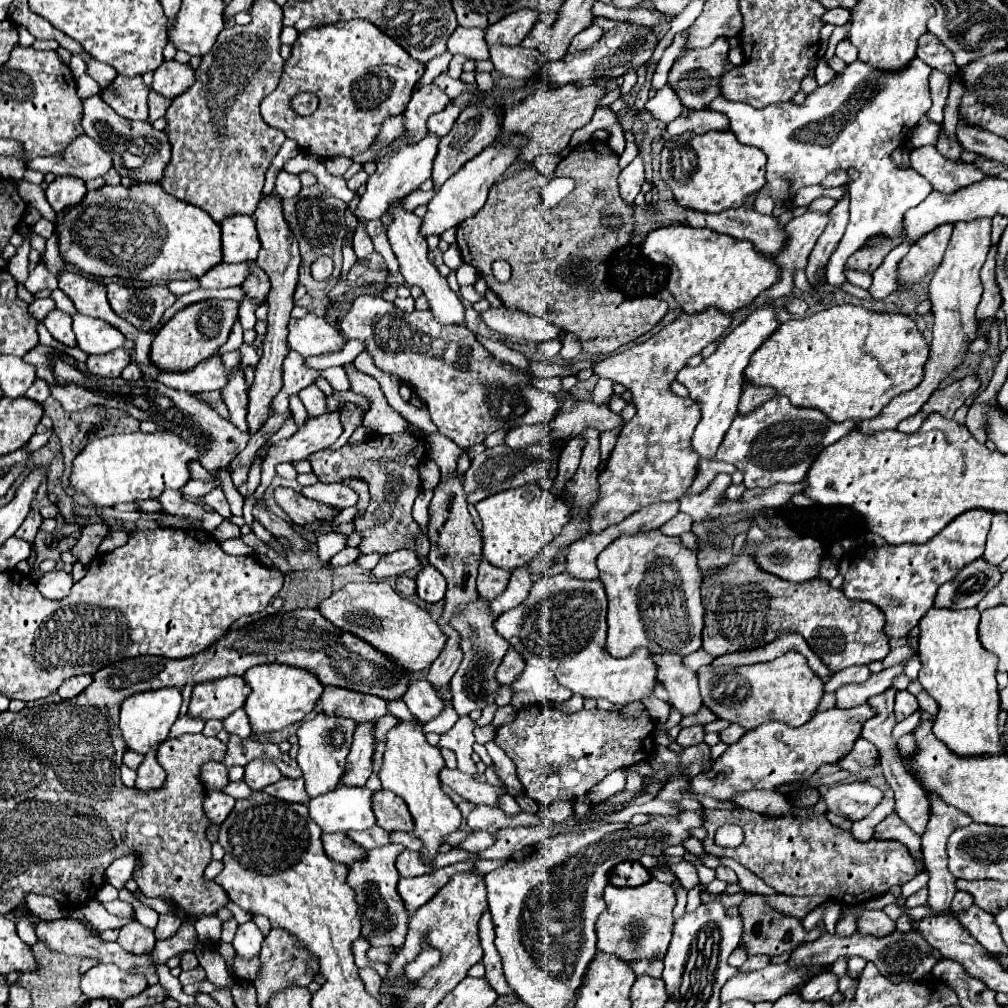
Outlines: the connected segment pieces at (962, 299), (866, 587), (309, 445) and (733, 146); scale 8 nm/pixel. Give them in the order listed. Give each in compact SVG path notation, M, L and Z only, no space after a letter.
M973 219L971 223L955 223L949 247L945 251L945 259L935 271L931 285L929 285L929 295L933 303L933 341L931 341L931 359L925 363L925 375L923 381L907 393L901 393L895 397L883 413L879 413L873 419L861 421L859 427L863 433L875 433L875 431L885 431L885 429L895 429L897 423L909 415L915 415L923 403L929 399L929 395L939 387L939 383L959 367L967 345L977 337L977 319L975 319L975 309L981 301L981 293L977 295L977 283L979 271L987 259L991 247L991 219Z
M971 509L971 513L963 513L963 517L951 521L951 525L927 541L927 545L863 545L845 551L839 559L839 575L845 579L843 593L849 599L877 605L887 619L887 637L907 637L919 619L933 607L939 585L953 579L963 567L983 555L991 517L993 513L987 513L987 509Z
M325 413L325 415L319 415L319 417L307 417L307 419L305 419L305 423L303 423L303 425L301 425L301 427L295 431L295 435L291 435L289 439L281 439L279 443L275 443L275 445L269 449L269 453L267 453L267 457L265 457L265 461L263 461L261 485L257 487L255 495L245 499L243 517L246 524L250 527L252 526L254 520L252 514L254 504L259 497L263 497L265 489L271 485L271 479L275 477L275 465L277 465L277 463L283 463L283 461L291 463L291 461L307 459L311 453L321 451L321 449L325 449L325 447L331 447L331 445L333 445L333 443L339 439L339 435L341 435L341 433L343 433L343 429L341 429L341 421L339 421L339 413Z
M707 131L703 135L683 133L665 141L661 151L661 177L683 207L719 213L729 207L741 207L749 193L755 193L765 185L765 161L767 157L761 149L739 143L739 139L731 131Z

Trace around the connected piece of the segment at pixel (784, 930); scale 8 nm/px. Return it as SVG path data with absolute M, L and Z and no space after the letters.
M751 895L747 897L741 907L739 907L739 913L743 917L743 945L747 947L749 955L757 955L757 953L765 953L765 955L781 955L783 951L789 951L789 949L795 949L799 943L809 943L809 941L815 941L819 937L819 931L813 929L811 933L807 933L801 925L801 921L793 919L793 917L787 917L787 915L781 915L777 913L775 909L771 909L759 895Z

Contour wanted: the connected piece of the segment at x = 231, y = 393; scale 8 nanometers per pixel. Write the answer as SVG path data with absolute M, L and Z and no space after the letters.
M237 371L233 373L231 381L221 389L223 393L223 401L229 409L229 419L235 427L239 427L241 433L247 433L249 435L249 425L245 421L247 417L247 387L245 387L245 379L243 379L243 373Z

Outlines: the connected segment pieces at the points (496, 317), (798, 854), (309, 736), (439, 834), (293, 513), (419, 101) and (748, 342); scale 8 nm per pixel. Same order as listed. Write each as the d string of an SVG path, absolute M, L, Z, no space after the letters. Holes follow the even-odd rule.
M499 307L495 311L488 309L482 312L480 316L491 329L495 329L503 335L533 341L533 343L555 339L561 333L553 323L549 323L541 317L525 315L521 311L511 311L505 307Z
M705 809L703 827L709 833L703 841L709 855L733 857L737 863L759 875L777 893L785 895L819 895L833 897L843 905L861 905L879 893L887 893L893 885L905 885L923 871L923 859L915 857L903 843L893 839L857 841L851 831L831 825L825 815L797 819L793 813L767 817L749 809ZM725 823L735 823L745 833L743 843L735 849L721 849L713 843L715 831Z
M317 713L317 717L301 723L301 727L297 729L297 737L299 737L297 763L303 771L305 789L309 797L317 797L321 793L327 793L339 787L341 775L345 771L345 757L349 753L351 737L355 733L355 725L357 721L351 721L345 717L327 717L325 713Z
M401 721L397 727L393 727L387 733L387 749L383 755L383 765L381 765L381 785L383 789L393 791L395 795L403 797L403 801L409 807L409 813L413 815L415 821L415 837L421 839L423 847L419 849L423 861L431 865L431 861L439 855L439 847L445 843L445 835L455 833L461 825L461 811L457 805L451 801L449 795L441 789L439 783L439 769L443 767L443 757L439 747L433 747L427 743L421 725L417 723L405 723Z
M277 487L275 489L275 501L281 505L281 509L291 517L291 521L297 527L303 527L303 525L317 521L317 519L329 521L339 513L333 507L311 501L311 499L303 497L299 491L293 491L289 487Z
M435 85L421 87L419 91L413 93L407 109L405 109L405 127L407 135L411 141L419 141L427 133L427 117L431 113L441 111L449 103L449 97Z
M767 303L763 307L759 307L757 311L753 311L739 327L735 327L729 335L725 335L725 339L719 343L717 351L703 359L703 363L699 367L683 367L677 375L677 381L683 383L689 393L691 399L699 405L701 409L701 421L693 433L693 449L699 453L699 475L695 477L693 485L689 487L687 493L699 493L703 491L717 473L733 473L735 467L721 463L721 461L713 461L711 457L715 455L719 443L723 441L727 429L731 427L733 419L737 417L737 405L739 405L739 397L745 389L745 379L743 379L743 369L747 367L751 355L763 345L763 341L767 341L767 337L771 337L775 333L775 329L779 327L779 321L775 317L775 305Z

